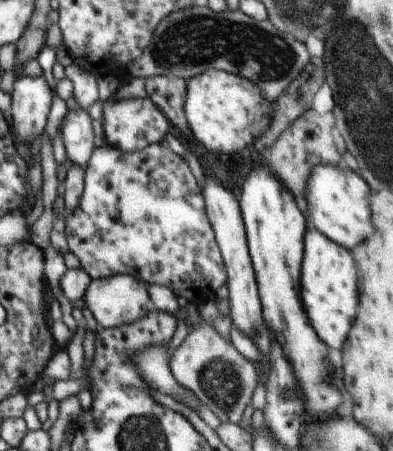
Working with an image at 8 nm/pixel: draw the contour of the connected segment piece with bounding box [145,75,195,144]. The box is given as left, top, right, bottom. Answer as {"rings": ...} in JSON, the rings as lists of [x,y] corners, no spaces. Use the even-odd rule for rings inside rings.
{"rings":[[[170,75],[148,77],[145,89],[146,97],[154,101],[167,119],[182,132],[184,141],[189,144],[191,139],[195,140],[185,113],[187,81]]]}

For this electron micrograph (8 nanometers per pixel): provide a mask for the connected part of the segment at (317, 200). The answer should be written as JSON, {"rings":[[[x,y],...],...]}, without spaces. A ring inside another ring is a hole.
{"rings":[[[344,164],[315,166],[307,180],[307,211],[316,228],[344,248],[354,248],[366,242],[374,232],[370,188],[359,174]]]}

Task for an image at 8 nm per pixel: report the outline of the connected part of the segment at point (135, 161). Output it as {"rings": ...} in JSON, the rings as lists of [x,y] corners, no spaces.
{"rings":[[[164,143],[151,144],[145,149],[134,152],[124,152],[108,144],[104,147],[95,148],[88,161],[88,166],[85,168],[85,183],[79,207],[72,213],[64,215],[66,219],[65,234],[69,251],[78,257],[81,264],[80,268],[84,269],[92,279],[109,277],[113,274],[130,275],[148,285],[168,287],[176,296],[187,297],[190,303],[197,306],[204,305],[208,301],[215,301],[218,288],[227,282],[227,272],[221,250],[215,239],[215,232],[207,217],[205,200],[200,190],[201,188],[198,187],[198,182],[194,179],[194,174],[190,171],[188,163]]]}

